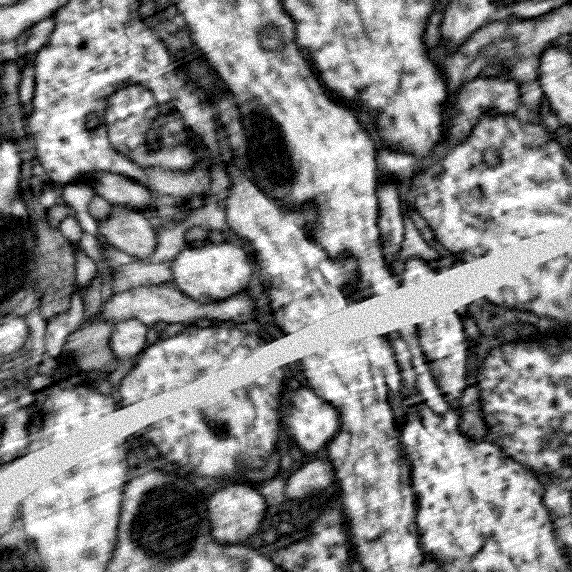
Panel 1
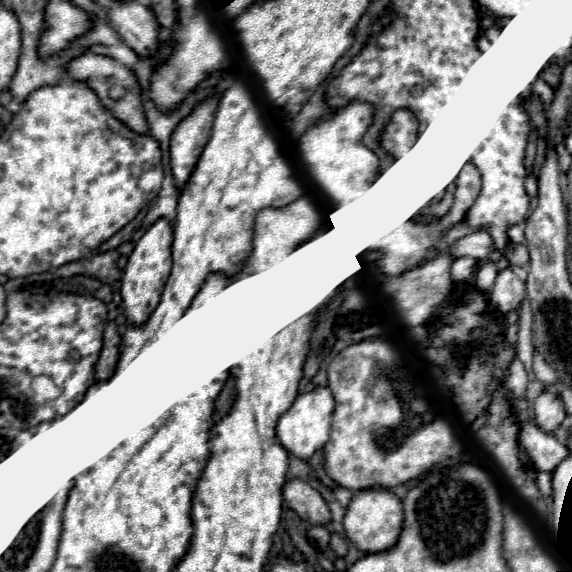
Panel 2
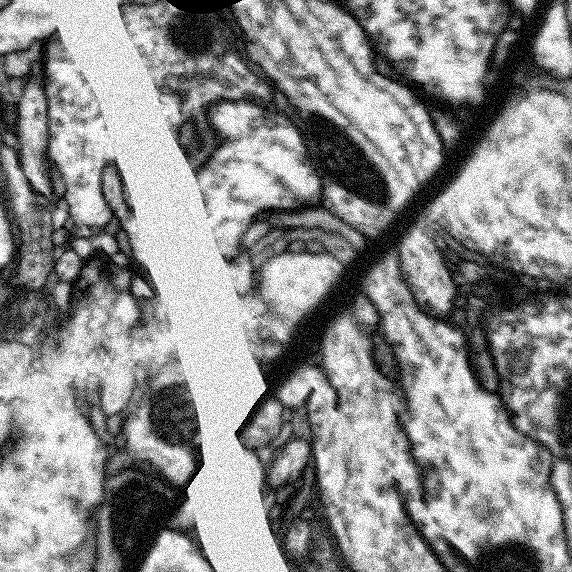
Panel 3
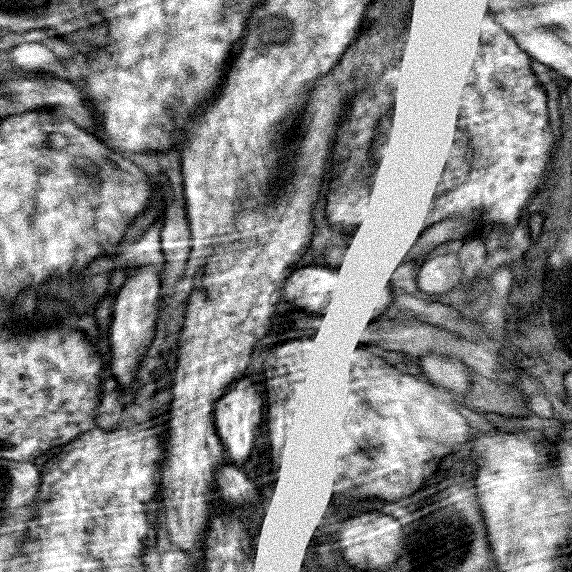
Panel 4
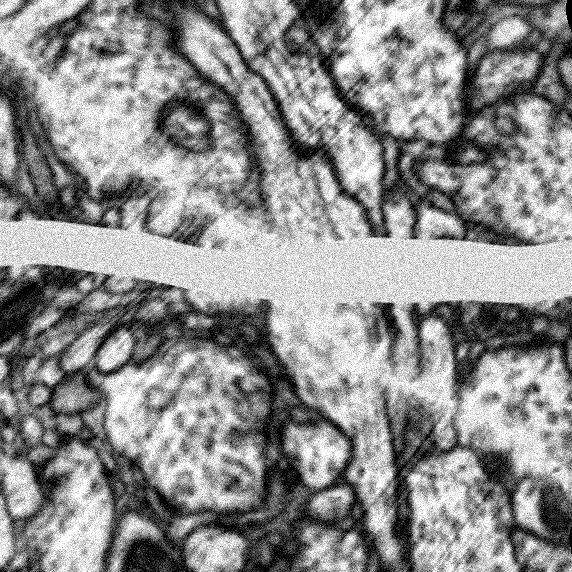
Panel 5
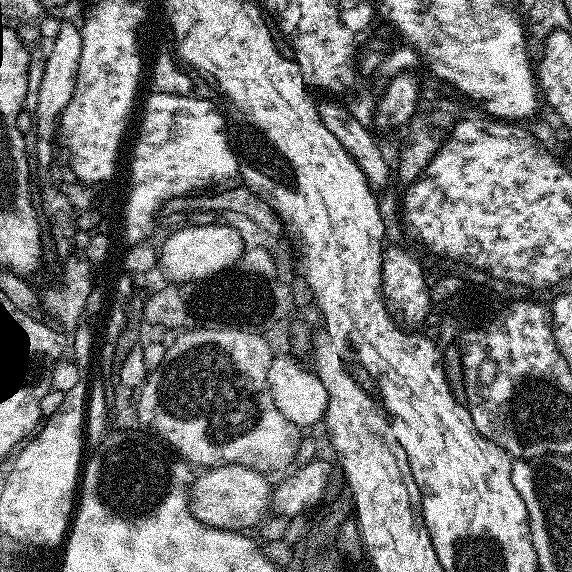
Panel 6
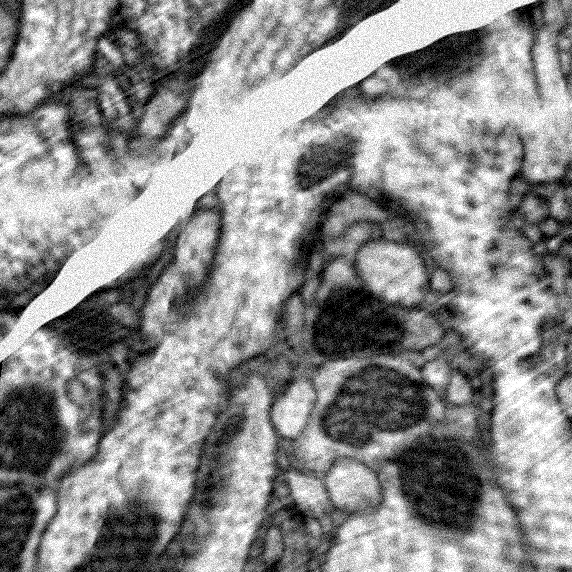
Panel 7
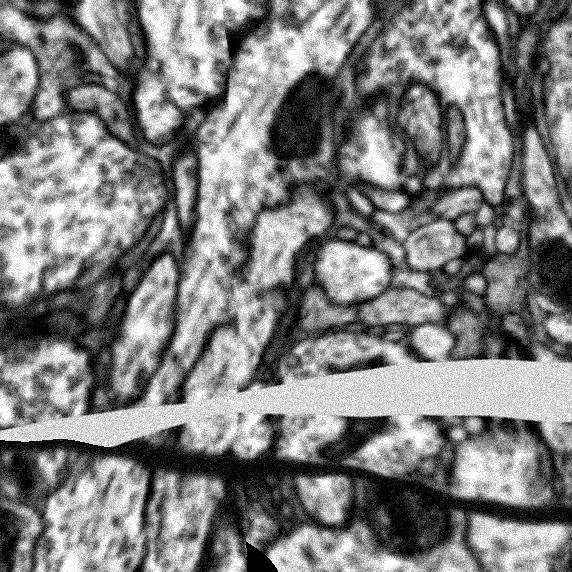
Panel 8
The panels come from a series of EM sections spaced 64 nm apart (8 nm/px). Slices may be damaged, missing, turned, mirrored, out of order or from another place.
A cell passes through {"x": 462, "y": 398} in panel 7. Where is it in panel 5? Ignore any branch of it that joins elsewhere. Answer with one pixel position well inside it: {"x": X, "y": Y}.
{"x": 115, "y": 351}

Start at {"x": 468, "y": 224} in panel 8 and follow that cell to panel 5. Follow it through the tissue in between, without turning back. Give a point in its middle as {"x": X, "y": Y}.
{"x": 134, "y": 209}

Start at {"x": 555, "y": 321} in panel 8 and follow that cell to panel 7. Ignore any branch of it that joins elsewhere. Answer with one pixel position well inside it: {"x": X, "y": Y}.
{"x": 570, "y": 396}

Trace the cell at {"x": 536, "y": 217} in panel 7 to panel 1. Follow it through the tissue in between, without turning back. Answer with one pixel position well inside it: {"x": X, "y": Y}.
{"x": 116, "y": 188}

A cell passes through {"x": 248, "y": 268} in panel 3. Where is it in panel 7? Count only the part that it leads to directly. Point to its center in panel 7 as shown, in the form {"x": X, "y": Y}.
{"x": 440, "y": 283}

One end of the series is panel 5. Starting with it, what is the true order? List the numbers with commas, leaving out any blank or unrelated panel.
5, 4, 1, 8, 2, 3, 6, 7

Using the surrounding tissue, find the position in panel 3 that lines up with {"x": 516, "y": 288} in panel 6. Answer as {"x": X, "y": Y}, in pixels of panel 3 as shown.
{"x": 543, "y": 283}

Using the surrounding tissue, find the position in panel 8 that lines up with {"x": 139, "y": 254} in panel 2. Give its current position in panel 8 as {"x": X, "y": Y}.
{"x": 142, "y": 290}

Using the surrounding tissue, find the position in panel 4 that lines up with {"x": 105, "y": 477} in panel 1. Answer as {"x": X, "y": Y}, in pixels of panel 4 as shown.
{"x": 497, "y": 481}

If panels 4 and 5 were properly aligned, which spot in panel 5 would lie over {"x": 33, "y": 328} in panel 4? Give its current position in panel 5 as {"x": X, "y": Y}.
{"x": 527, "y": 342}

